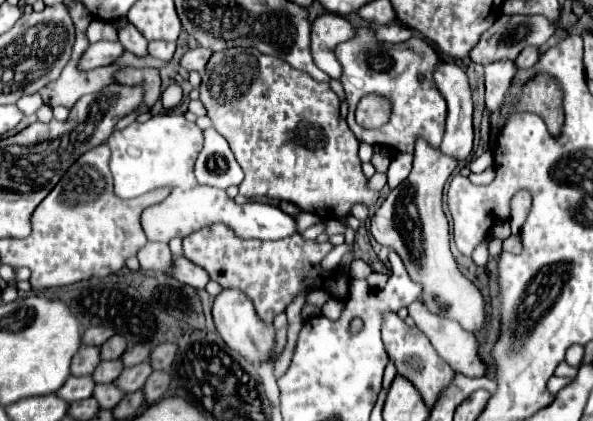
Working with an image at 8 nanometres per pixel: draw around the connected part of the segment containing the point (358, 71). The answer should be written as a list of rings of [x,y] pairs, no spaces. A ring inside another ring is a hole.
[[[359,28],[357,40],[349,40],[337,48],[337,60],[341,60],[343,66],[341,82],[349,104],[347,124],[359,140],[397,152],[413,152],[417,136],[423,136],[433,146],[441,144],[447,108],[443,96],[439,96],[439,90],[433,84],[433,64],[439,62],[439,56],[431,44],[425,44],[425,40],[419,38],[401,44],[383,44],[375,40],[373,30]],[[371,92],[377,92],[391,102],[391,116],[381,128],[367,130],[355,122],[355,108],[359,100]]]

